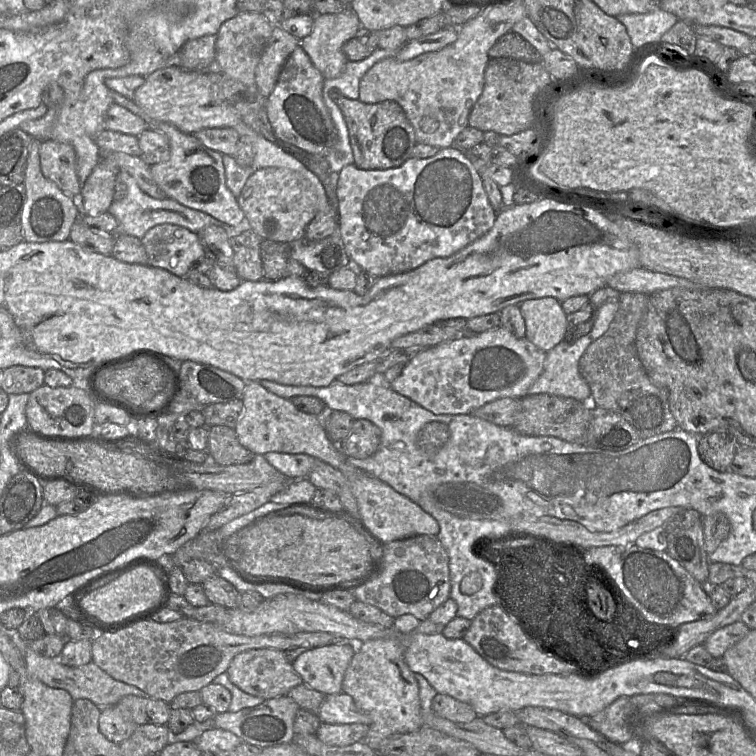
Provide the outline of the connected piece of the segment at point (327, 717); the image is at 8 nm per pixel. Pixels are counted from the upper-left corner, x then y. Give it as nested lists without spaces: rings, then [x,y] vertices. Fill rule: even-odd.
[[[345,692],[326,695],[317,716],[322,723],[351,724],[360,723],[369,725],[370,717],[362,712],[355,704],[353,698]]]

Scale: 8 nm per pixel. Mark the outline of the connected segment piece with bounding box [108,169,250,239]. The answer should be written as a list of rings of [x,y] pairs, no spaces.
[[[120,169],[119,179],[126,185],[126,195],[122,200],[113,201],[108,209],[108,212],[112,214],[118,222],[118,235],[125,234],[142,239],[148,230],[161,224],[178,225],[194,233],[198,233],[207,226],[217,225],[223,227],[229,233],[229,237],[238,235],[246,229],[250,229],[246,217],[242,220],[242,225],[231,227],[209,214],[188,208],[171,198],[165,198],[163,200],[152,198],[139,188],[136,180],[124,169]]]

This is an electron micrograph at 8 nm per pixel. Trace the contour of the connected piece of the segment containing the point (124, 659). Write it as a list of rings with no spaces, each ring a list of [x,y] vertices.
[[[184,617],[168,623],[142,621],[115,633],[96,634],[92,640],[92,662],[115,680],[133,685],[144,691],[150,698],[170,704],[177,695],[200,691],[210,684],[215,677],[227,671],[231,660],[240,652],[259,648],[274,648],[282,651],[297,647],[313,648],[339,644],[342,640],[339,636],[322,631],[258,636],[232,634],[216,624]]]

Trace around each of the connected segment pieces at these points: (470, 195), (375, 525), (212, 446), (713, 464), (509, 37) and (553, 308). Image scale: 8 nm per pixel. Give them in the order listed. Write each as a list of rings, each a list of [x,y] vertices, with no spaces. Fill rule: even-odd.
[[[455,147],[440,149],[434,156],[429,158],[414,158],[406,160],[400,167],[384,170],[362,170],[356,165],[350,164],[342,168],[337,176],[338,198],[338,235],[342,239],[349,257],[356,262],[364,271],[376,277],[394,275],[408,272],[418,268],[434,258],[449,257],[473,241],[485,235],[494,225],[497,212],[491,206],[487,193],[482,183],[479,170],[474,166],[466,154]]]
[[[366,473],[357,476],[348,480],[357,501],[360,520],[382,544],[419,535],[437,536],[437,521],[417,504],[373,476]]]
[[[223,425],[209,427],[207,451],[220,465],[245,464],[255,456],[239,442],[235,429]]]
[[[712,429],[698,436],[698,452],[704,463],[719,472],[729,471],[739,443],[728,429]]]
[[[512,30],[490,48],[489,58],[512,58],[527,63],[541,63],[540,53],[521,35]]]
[[[553,297],[526,300],[519,304],[528,339],[548,352],[564,340],[567,331],[566,314],[561,302]]]

